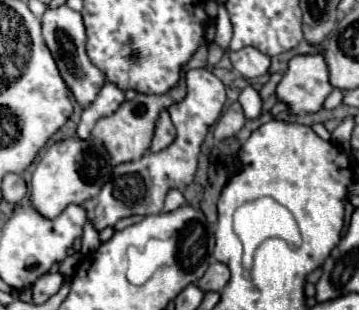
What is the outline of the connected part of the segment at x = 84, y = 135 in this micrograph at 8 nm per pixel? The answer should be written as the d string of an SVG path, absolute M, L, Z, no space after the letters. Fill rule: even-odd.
M106 83L98 97L82 111L82 117L80 117L80 123L78 123L78 133L76 137L80 139L90 139L90 131L94 127L94 123L100 119L100 117L108 117L112 115L120 103L124 101L124 91L120 91L116 85L112 83Z

